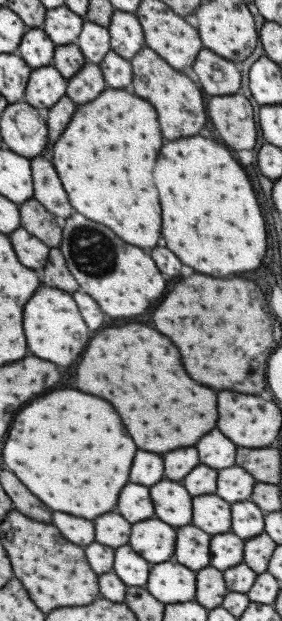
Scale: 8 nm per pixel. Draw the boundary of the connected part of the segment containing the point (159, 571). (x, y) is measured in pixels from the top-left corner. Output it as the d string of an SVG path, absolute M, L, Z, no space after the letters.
M166 561L150 569L146 591L160 603L182 603L195 599L195 573L190 569Z

